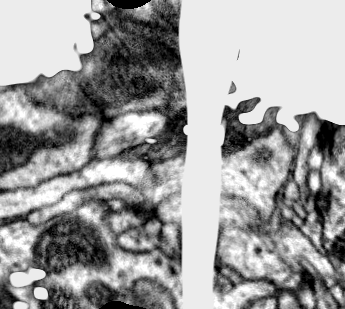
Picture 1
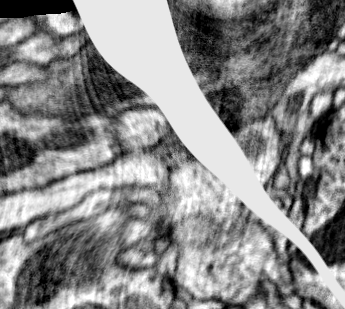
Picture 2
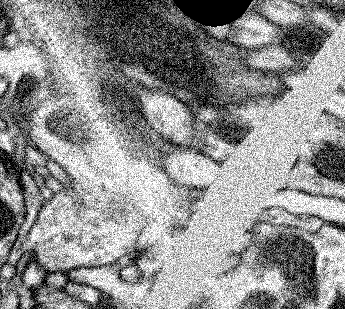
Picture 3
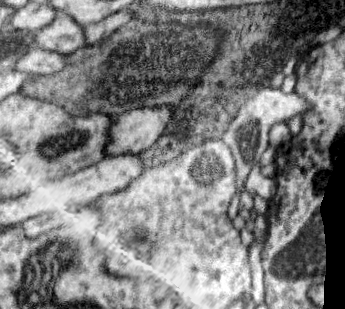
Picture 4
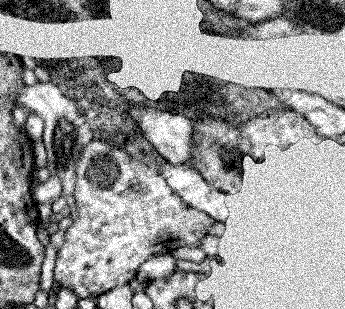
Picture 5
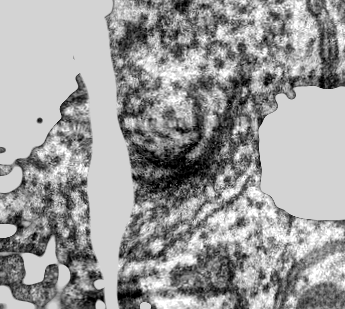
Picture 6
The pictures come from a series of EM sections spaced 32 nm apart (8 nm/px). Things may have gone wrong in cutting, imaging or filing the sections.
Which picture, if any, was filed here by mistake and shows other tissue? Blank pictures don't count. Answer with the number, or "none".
6

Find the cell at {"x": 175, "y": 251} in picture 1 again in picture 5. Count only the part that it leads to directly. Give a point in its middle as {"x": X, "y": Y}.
{"x": 159, "y": 268}

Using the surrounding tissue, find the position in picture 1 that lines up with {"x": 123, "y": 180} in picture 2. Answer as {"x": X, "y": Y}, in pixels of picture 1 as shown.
{"x": 90, "y": 182}

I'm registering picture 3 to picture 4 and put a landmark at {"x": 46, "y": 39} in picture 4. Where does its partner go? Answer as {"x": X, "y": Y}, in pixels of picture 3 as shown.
{"x": 261, "y": 33}

